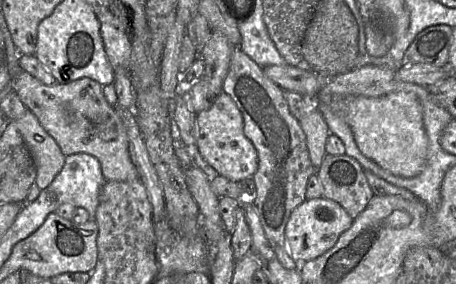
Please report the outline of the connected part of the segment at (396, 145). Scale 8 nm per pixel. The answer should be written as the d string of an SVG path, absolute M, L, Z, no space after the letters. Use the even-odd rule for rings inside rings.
M393 92L379 97L337 95L328 107L350 127L360 151L382 169L405 178L415 177L425 169L428 137L422 104L415 94Z

